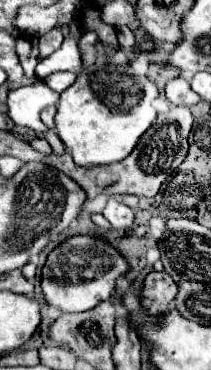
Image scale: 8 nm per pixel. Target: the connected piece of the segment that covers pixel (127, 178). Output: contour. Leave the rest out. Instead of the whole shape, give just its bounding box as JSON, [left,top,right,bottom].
[41,106,193,198]

